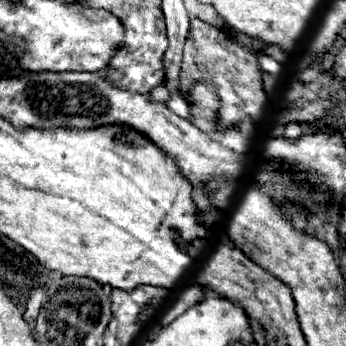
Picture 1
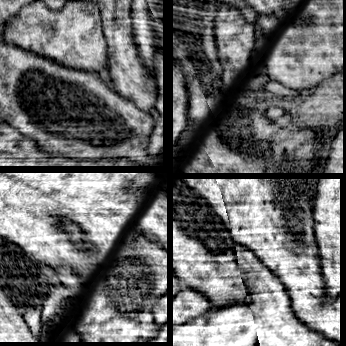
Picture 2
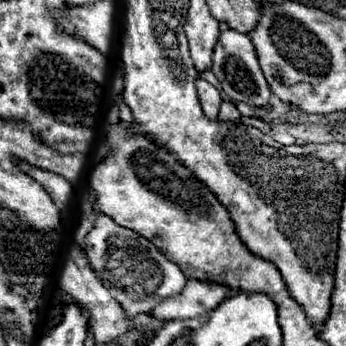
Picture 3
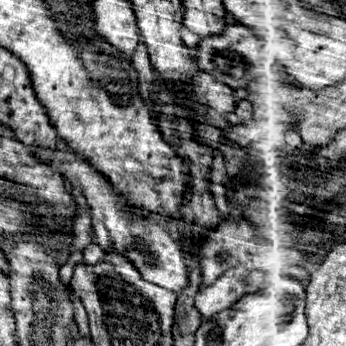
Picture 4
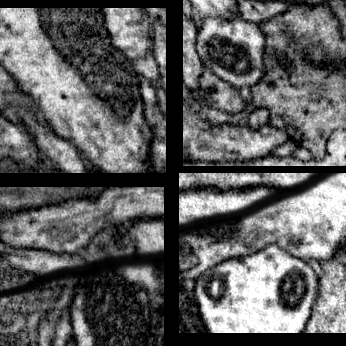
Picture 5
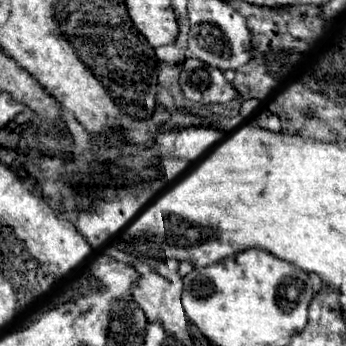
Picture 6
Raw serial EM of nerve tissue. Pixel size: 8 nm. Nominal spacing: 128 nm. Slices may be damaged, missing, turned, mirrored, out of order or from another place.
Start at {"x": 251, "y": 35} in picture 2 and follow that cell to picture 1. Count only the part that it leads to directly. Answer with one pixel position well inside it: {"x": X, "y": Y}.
{"x": 211, "y": 55}

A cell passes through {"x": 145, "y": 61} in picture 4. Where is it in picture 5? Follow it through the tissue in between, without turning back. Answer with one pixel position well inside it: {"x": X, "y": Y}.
{"x": 193, "y": 138}

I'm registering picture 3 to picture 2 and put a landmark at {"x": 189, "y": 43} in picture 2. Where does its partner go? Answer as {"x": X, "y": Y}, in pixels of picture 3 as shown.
{"x": 162, "y": 41}

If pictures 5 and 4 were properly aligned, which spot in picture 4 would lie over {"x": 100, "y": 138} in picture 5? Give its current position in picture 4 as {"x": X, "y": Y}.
{"x": 97, "y": 124}

